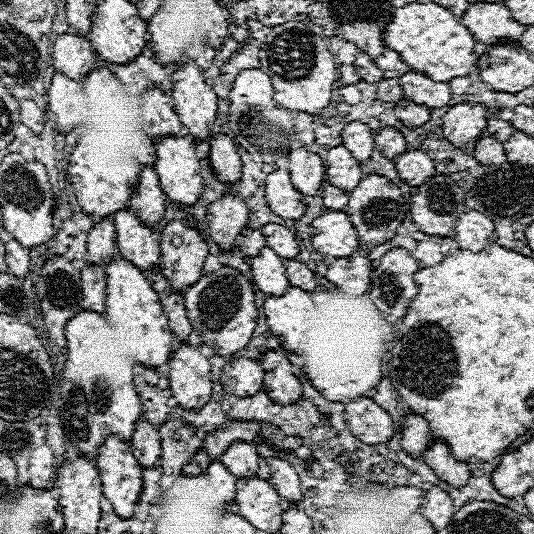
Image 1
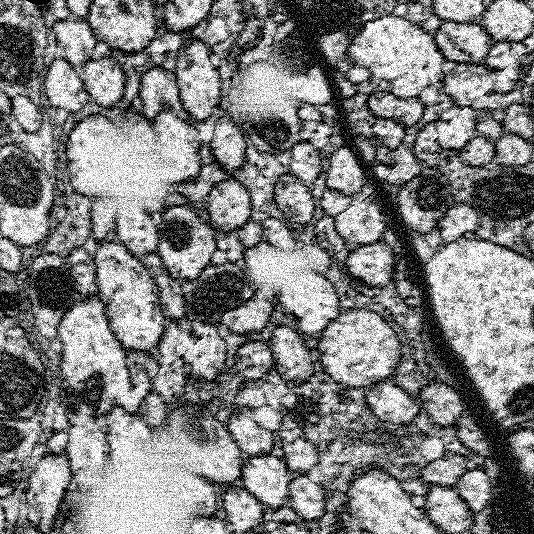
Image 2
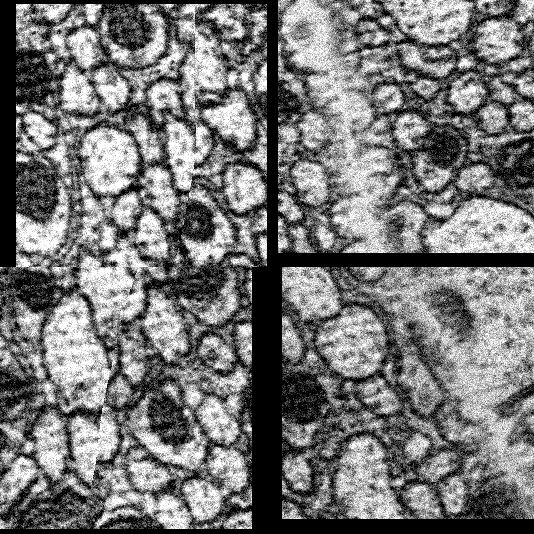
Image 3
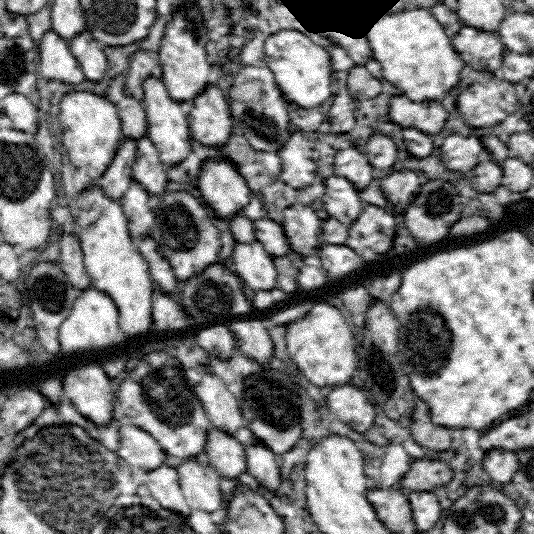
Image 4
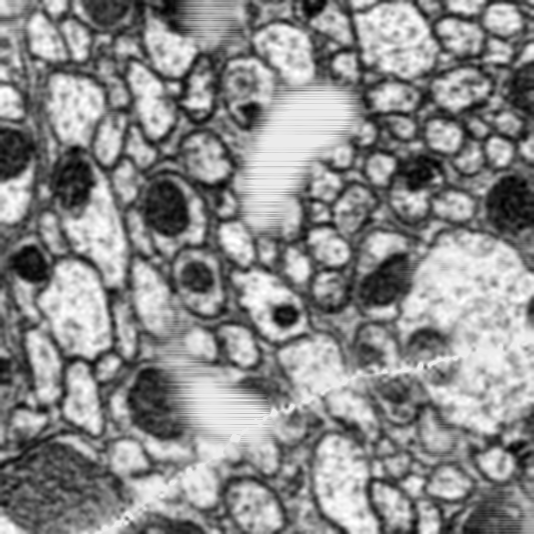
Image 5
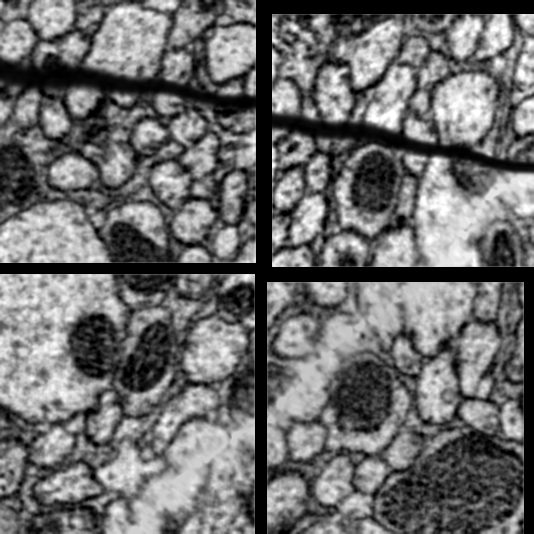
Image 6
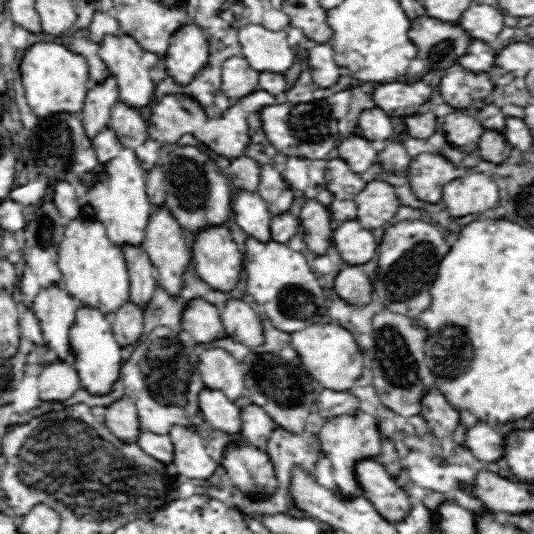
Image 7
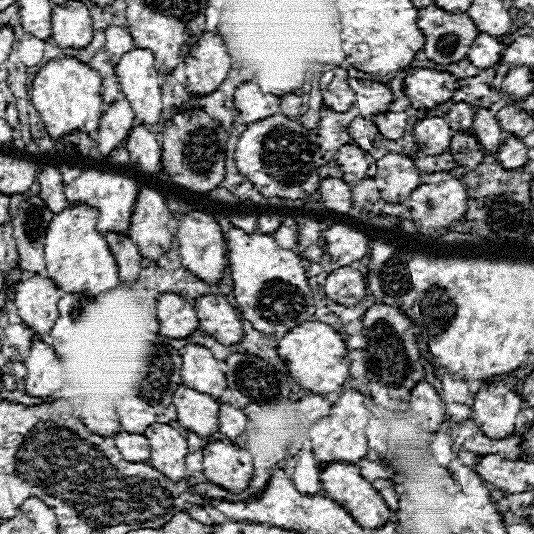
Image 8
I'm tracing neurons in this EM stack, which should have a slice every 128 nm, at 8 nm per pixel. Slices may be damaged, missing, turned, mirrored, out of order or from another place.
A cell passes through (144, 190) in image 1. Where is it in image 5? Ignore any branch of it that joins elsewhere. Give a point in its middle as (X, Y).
(144, 156)

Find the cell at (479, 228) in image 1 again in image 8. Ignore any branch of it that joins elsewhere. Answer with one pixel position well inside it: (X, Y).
(444, 200)

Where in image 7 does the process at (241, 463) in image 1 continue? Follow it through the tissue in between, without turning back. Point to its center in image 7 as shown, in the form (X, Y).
(220, 371)

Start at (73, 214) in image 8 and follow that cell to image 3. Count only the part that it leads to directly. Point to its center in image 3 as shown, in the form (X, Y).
(78, 363)

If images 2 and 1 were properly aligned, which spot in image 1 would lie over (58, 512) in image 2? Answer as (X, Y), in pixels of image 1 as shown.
(43, 522)

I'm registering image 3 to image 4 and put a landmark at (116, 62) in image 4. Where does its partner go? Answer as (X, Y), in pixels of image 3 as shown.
(130, 77)

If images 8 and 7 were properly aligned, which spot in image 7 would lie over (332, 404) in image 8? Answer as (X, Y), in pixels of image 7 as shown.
(343, 396)

